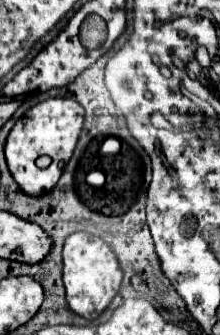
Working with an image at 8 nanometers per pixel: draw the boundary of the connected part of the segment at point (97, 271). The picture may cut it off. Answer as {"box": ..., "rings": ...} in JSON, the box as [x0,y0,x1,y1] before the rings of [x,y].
{"box":[63,233,123,319],"rings":[[[73,233],[65,241],[63,283],[67,291],[67,303],[77,315],[85,319],[97,319],[109,307],[111,299],[119,293],[121,279],[123,279],[123,271],[119,267],[119,261],[101,237],[89,233]]]}

